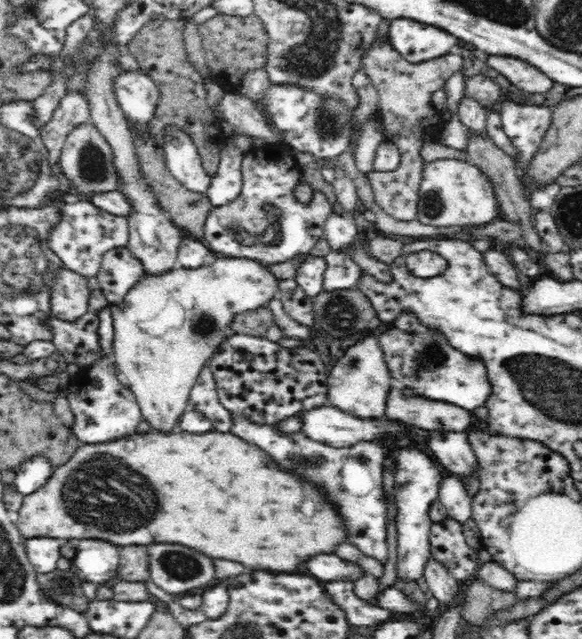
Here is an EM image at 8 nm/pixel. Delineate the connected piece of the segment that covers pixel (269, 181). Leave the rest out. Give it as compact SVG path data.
M264 144L245 153L241 164L241 193L228 204L209 212L203 228L204 242L214 254L249 258L264 263L281 263L310 252L323 234L333 207L322 191L314 190L310 204L296 200L293 190L306 183L302 166L289 147Z

